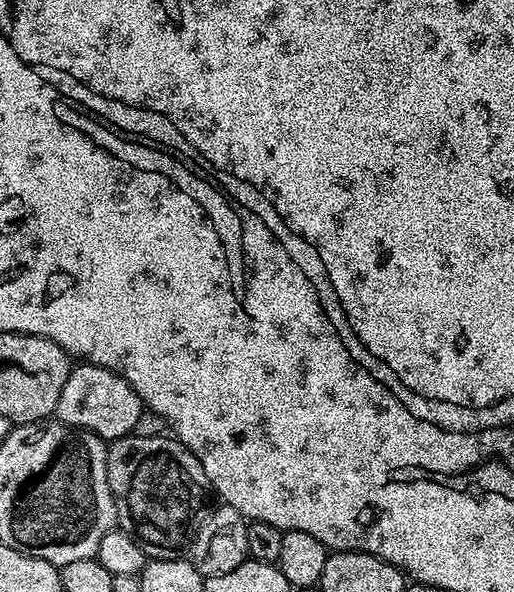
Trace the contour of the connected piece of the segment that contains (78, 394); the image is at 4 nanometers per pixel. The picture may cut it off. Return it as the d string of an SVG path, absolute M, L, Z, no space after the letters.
M79 363L72 368L69 379L65 379L65 387L61 387L61 399L57 399L54 416L66 425L88 429L110 443L132 436L137 419L141 419L144 412L143 401L126 379L105 367Z

